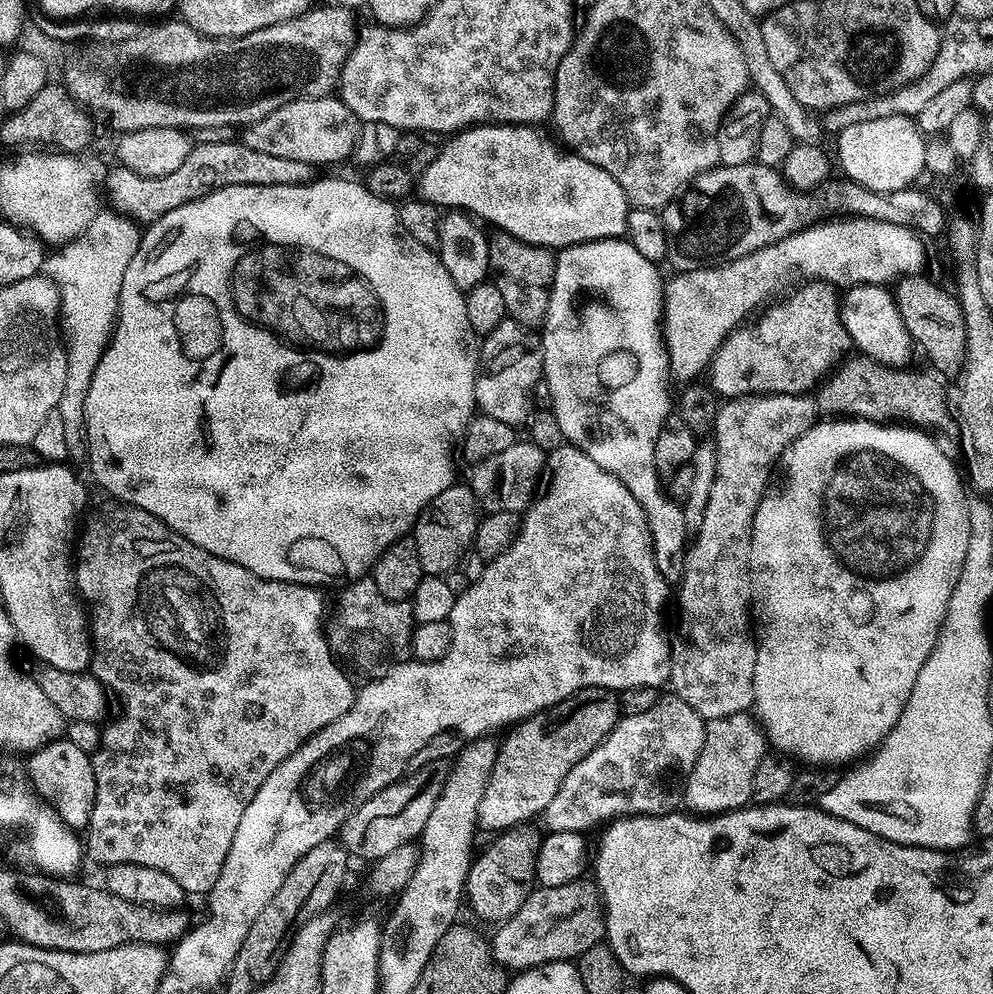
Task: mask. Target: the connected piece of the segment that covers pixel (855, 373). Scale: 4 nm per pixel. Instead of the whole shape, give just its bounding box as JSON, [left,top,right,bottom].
[815,355,958,436]

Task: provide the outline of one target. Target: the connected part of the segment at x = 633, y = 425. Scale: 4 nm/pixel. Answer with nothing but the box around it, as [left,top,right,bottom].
[542,238,690,582]

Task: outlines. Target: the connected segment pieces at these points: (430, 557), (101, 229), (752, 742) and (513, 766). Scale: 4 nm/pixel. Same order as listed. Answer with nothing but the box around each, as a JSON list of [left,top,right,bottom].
[[410,482,478,576],[43,210,141,453],[684,712,766,814],[477,688,620,830]]

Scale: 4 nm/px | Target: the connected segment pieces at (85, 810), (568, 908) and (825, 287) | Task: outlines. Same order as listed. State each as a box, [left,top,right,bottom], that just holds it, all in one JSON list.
[[27,738,96,830],[491,878,607,970],[710,278,854,398]]

